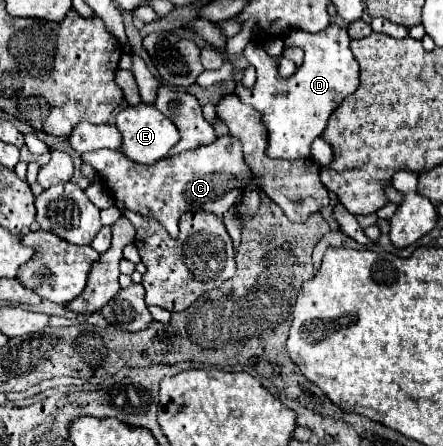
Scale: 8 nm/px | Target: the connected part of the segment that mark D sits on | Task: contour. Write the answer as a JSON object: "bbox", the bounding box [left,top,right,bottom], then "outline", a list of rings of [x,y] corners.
{"bbox":[237,25,359,159],"outline":[[[329,25],[317,35],[309,35],[301,30],[292,30],[283,42],[284,48],[301,47],[305,49],[303,65],[291,75],[281,77],[279,65],[269,57],[259,43],[249,41],[245,47],[245,59],[257,69],[257,83],[253,89],[237,85],[237,97],[253,109],[261,111],[263,121],[269,131],[267,155],[281,159],[309,157],[309,147],[327,127],[331,113],[343,103],[343,99],[357,91],[359,87],[359,65],[349,49],[349,35],[345,27]]]}

